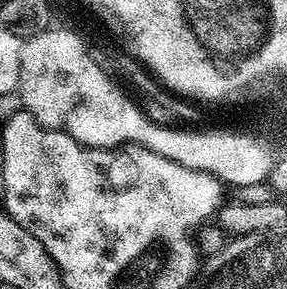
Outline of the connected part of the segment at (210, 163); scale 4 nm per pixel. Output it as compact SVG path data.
M50 33L44 37L26 37L22 41L19 95L25 105L22 107L34 120L51 130L64 130L83 146L142 146L167 160L175 160L175 164L209 174L222 184L230 182L233 188L260 182L265 165L256 143L228 135L189 137L189 134L157 129L151 118L137 114L117 90L105 82L97 67L85 56L85 45L80 33Z

